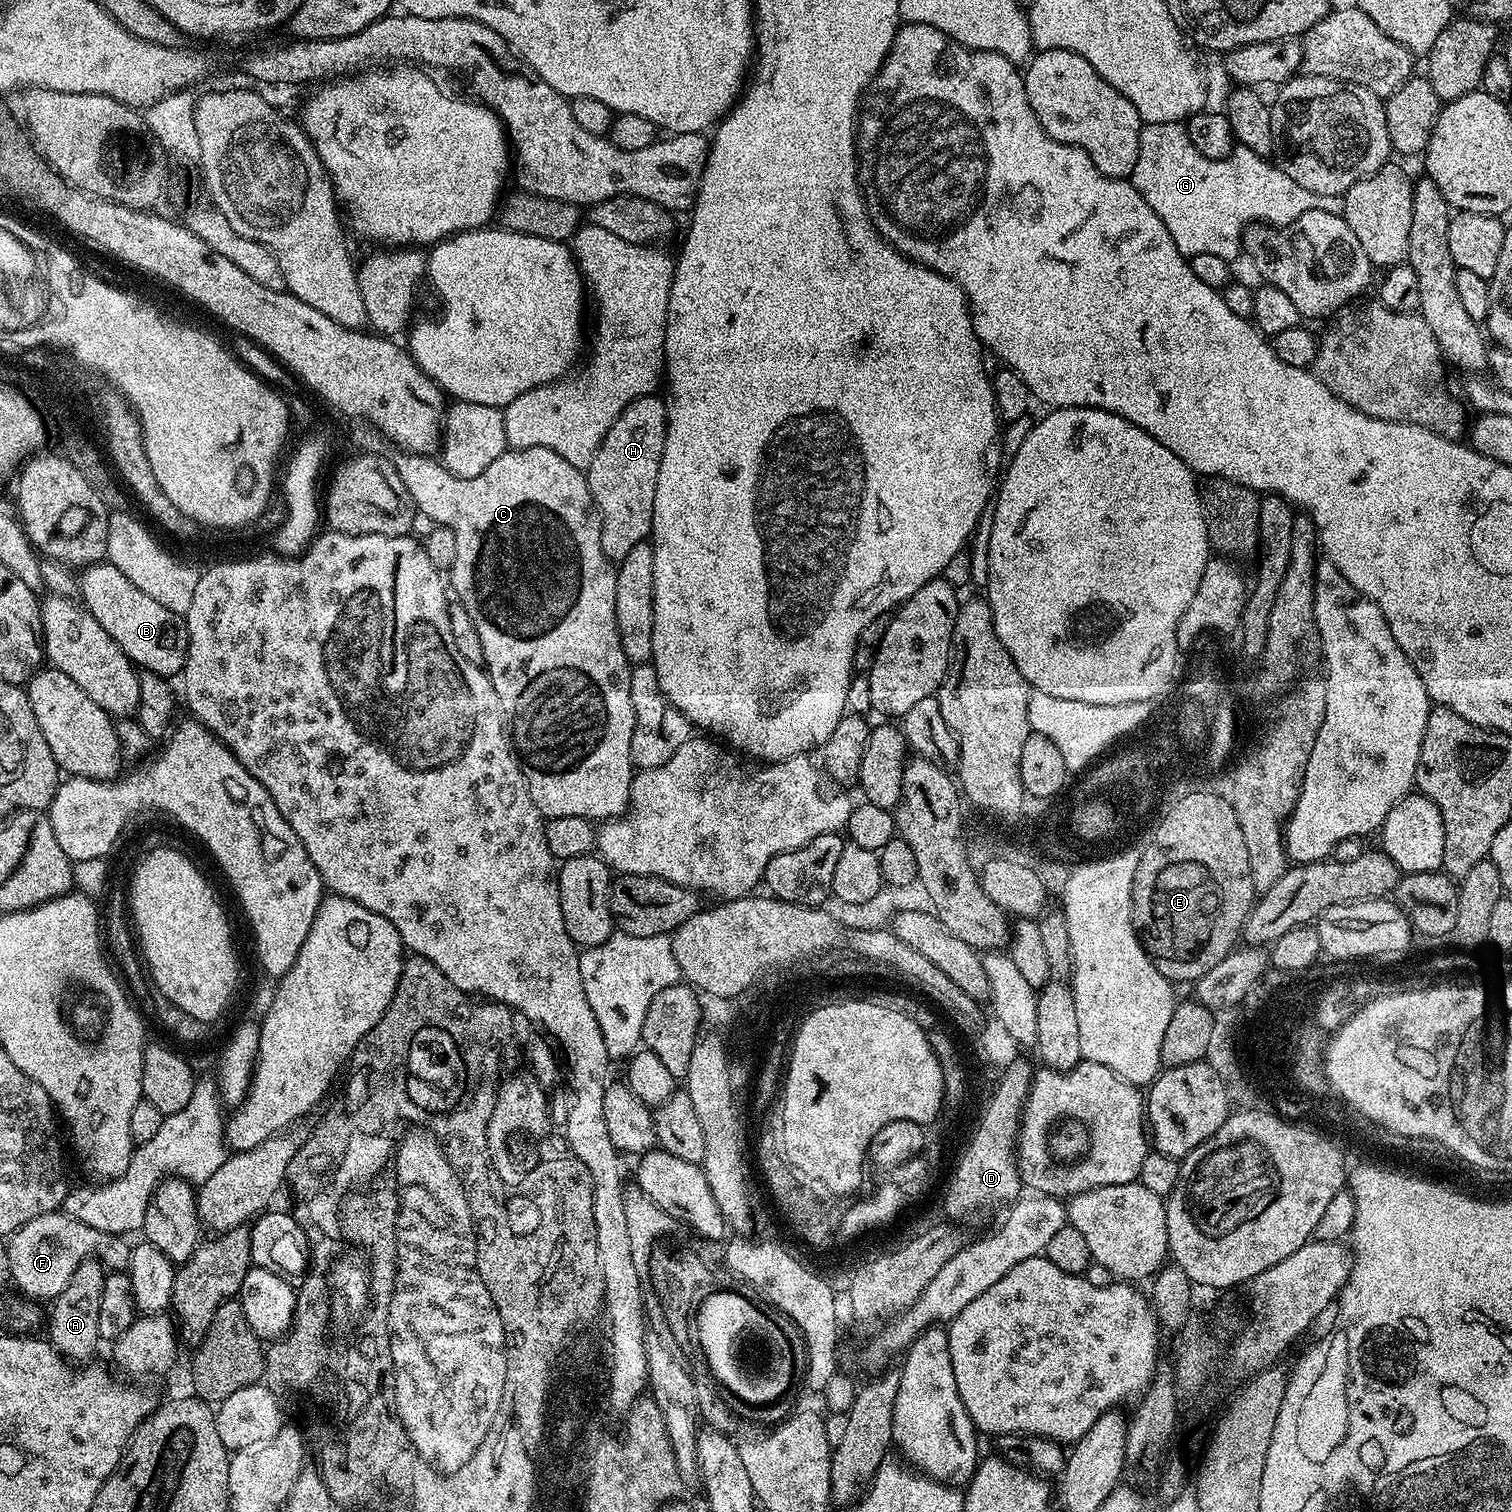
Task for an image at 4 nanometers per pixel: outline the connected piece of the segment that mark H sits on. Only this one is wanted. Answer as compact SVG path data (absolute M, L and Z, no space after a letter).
M640 396L630 402L610 426L586 469L588 489L600 515L602 550L613 562L624 560L634 546L645 543L652 534L654 490L668 429L668 405L658 397Z

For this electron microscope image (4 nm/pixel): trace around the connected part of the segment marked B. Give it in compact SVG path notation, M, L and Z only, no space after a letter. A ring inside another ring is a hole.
M107 562L89 564L79 573L78 583L83 607L96 619L98 626L118 642L137 669L165 678L179 677L183 673L188 657L188 626L177 613L142 594L122 570Z

